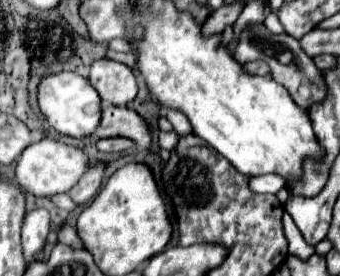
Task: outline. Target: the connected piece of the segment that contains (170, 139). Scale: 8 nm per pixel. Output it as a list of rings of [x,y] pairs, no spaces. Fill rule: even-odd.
[[[160,131],[159,133],[159,146],[162,149],[173,150],[178,143],[178,135],[174,132],[164,132]]]

